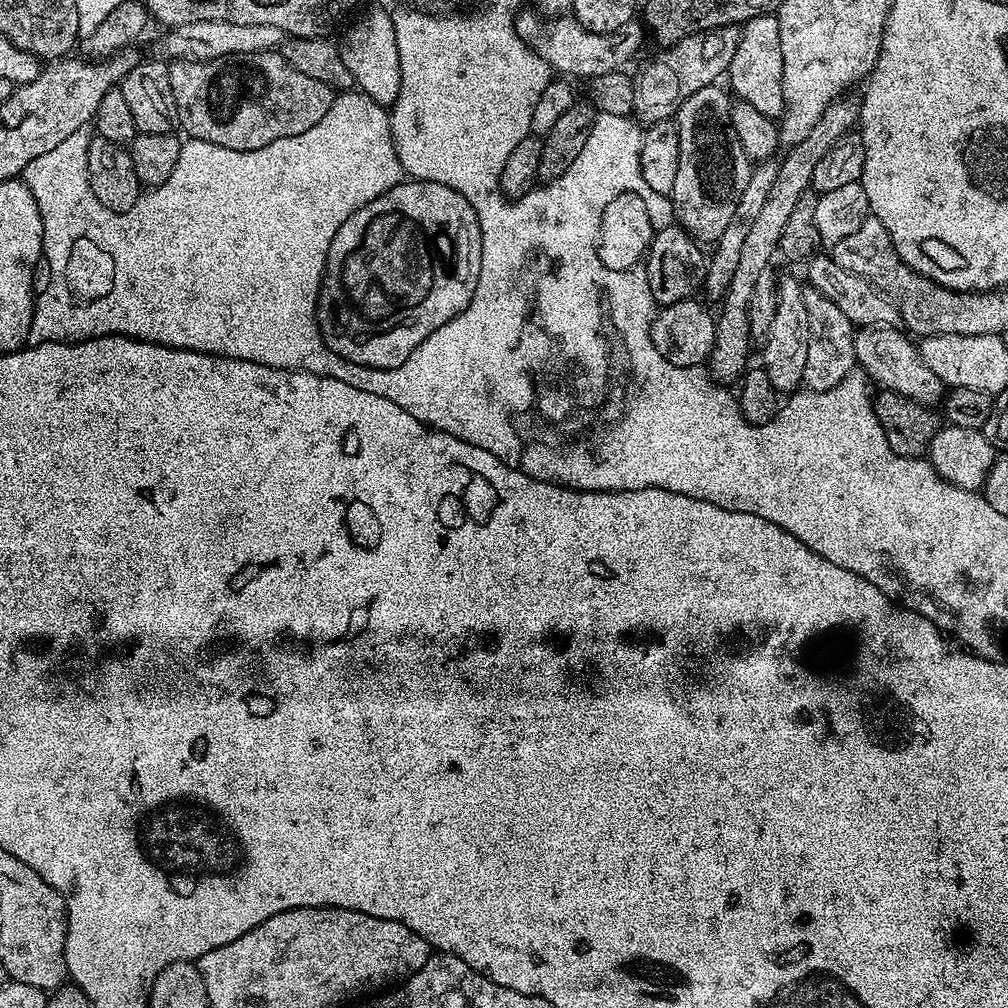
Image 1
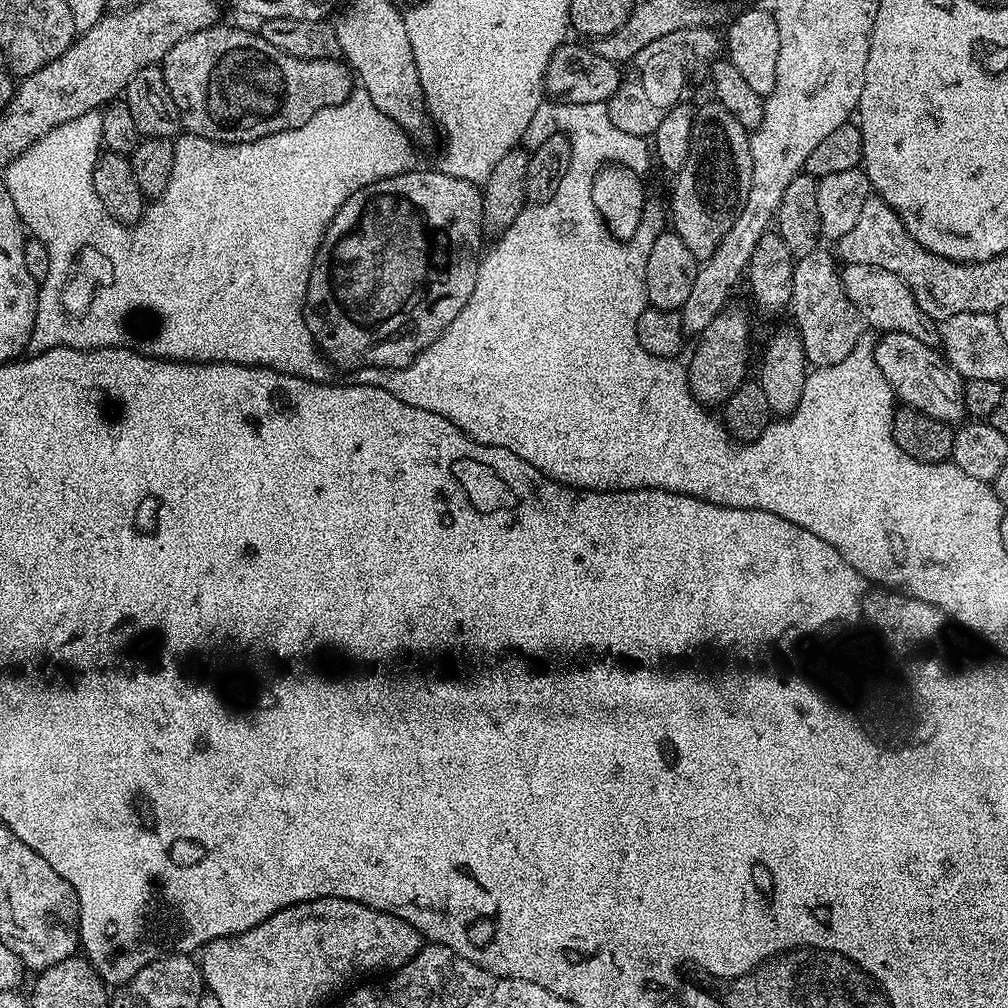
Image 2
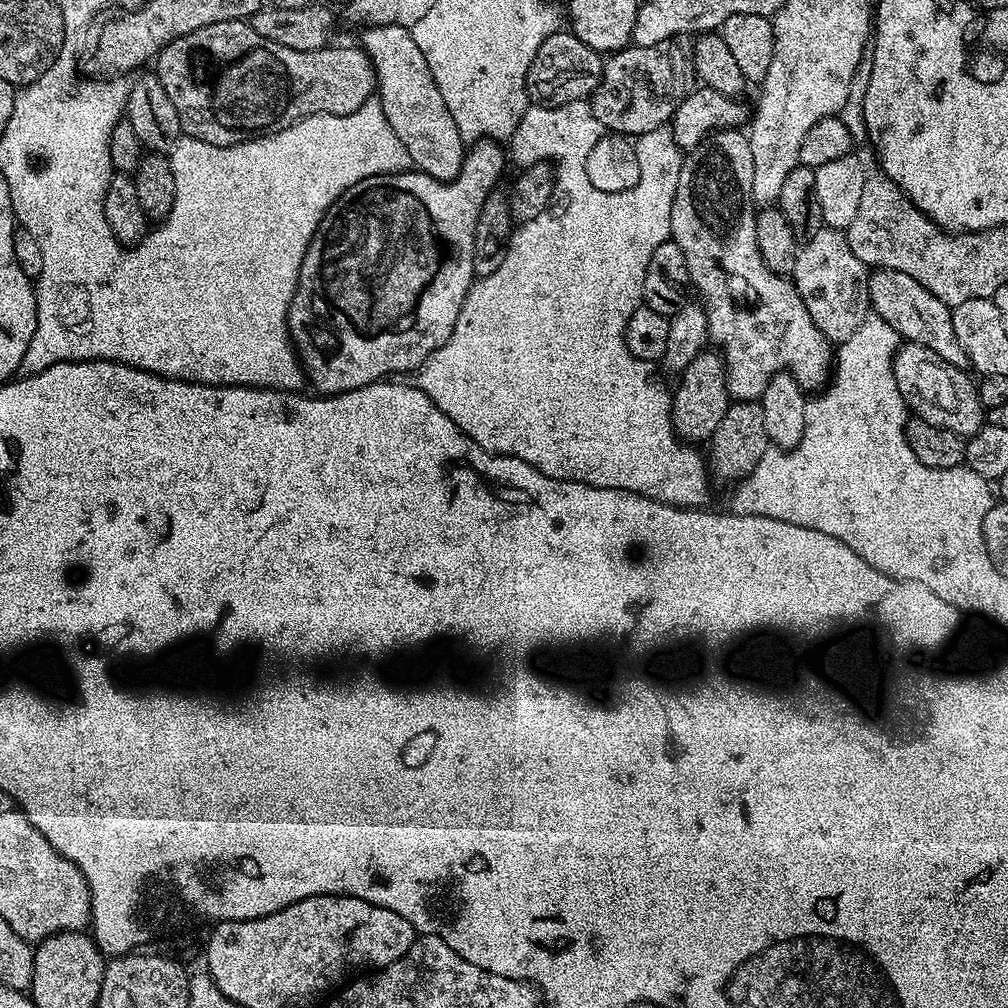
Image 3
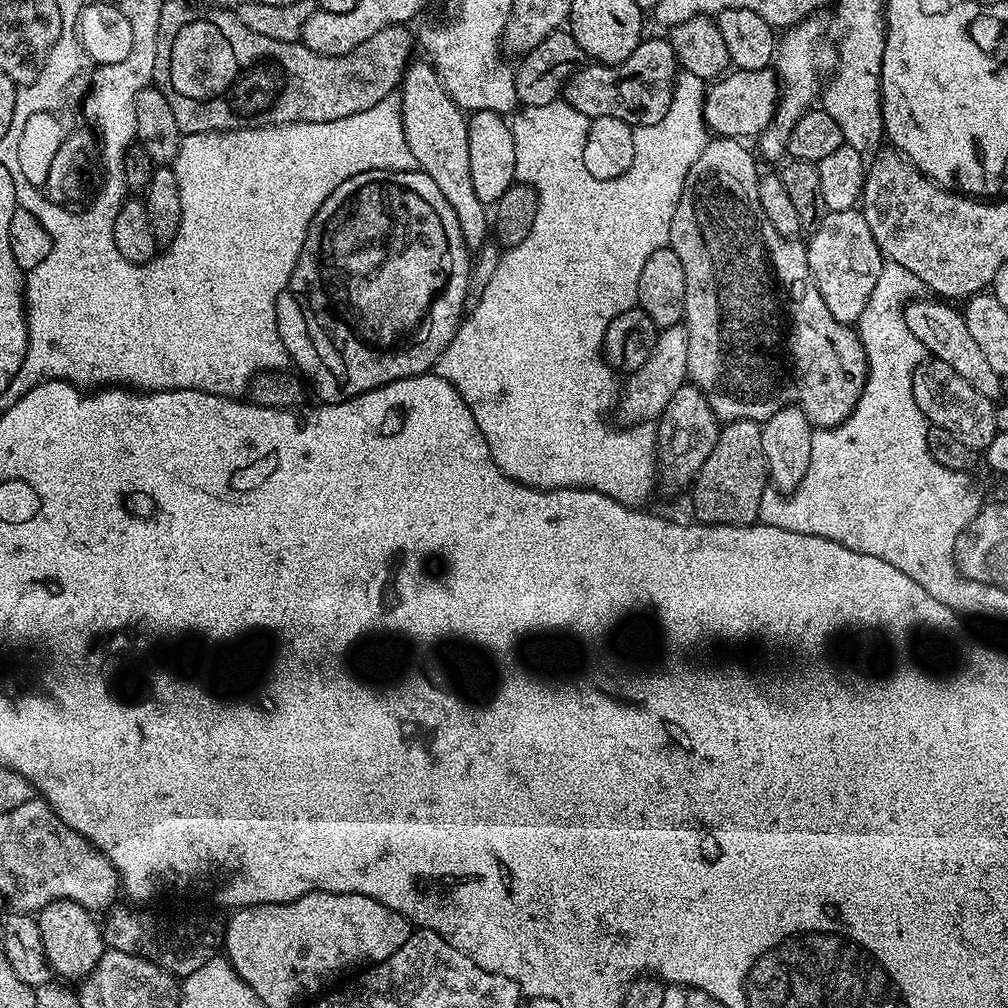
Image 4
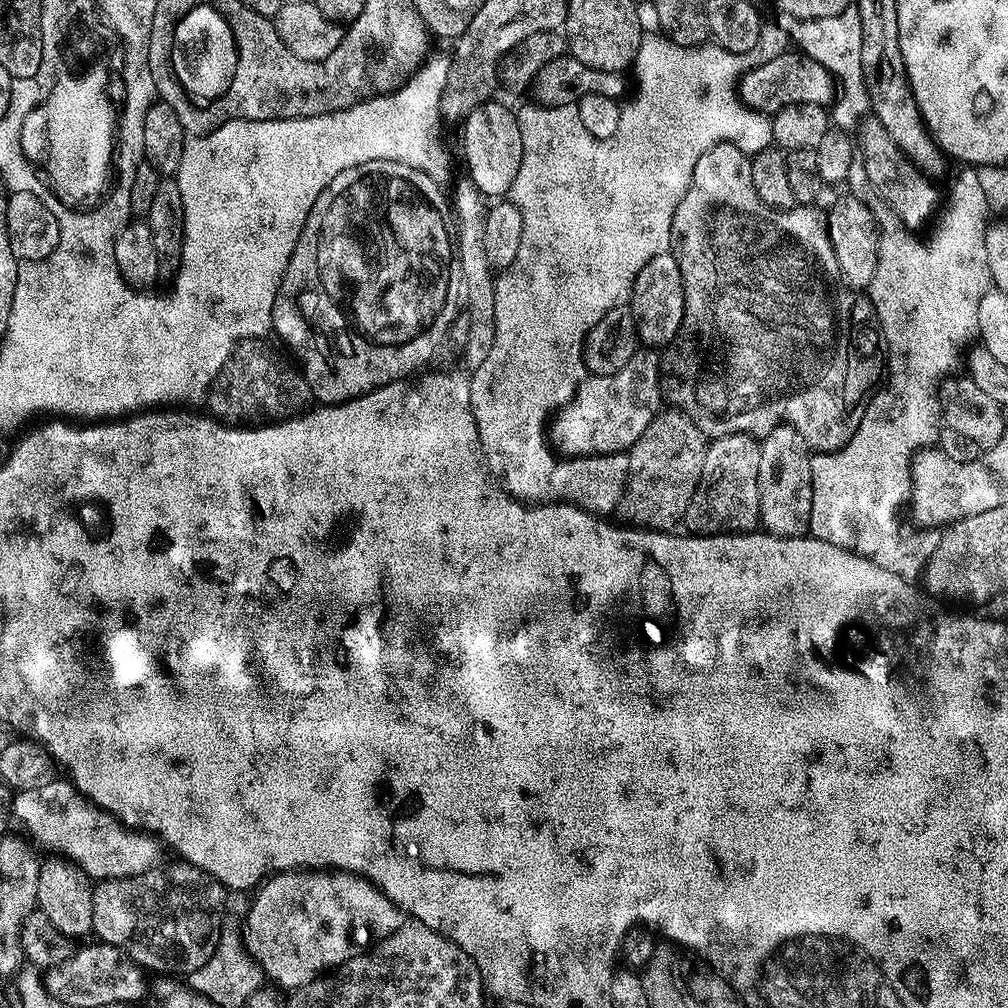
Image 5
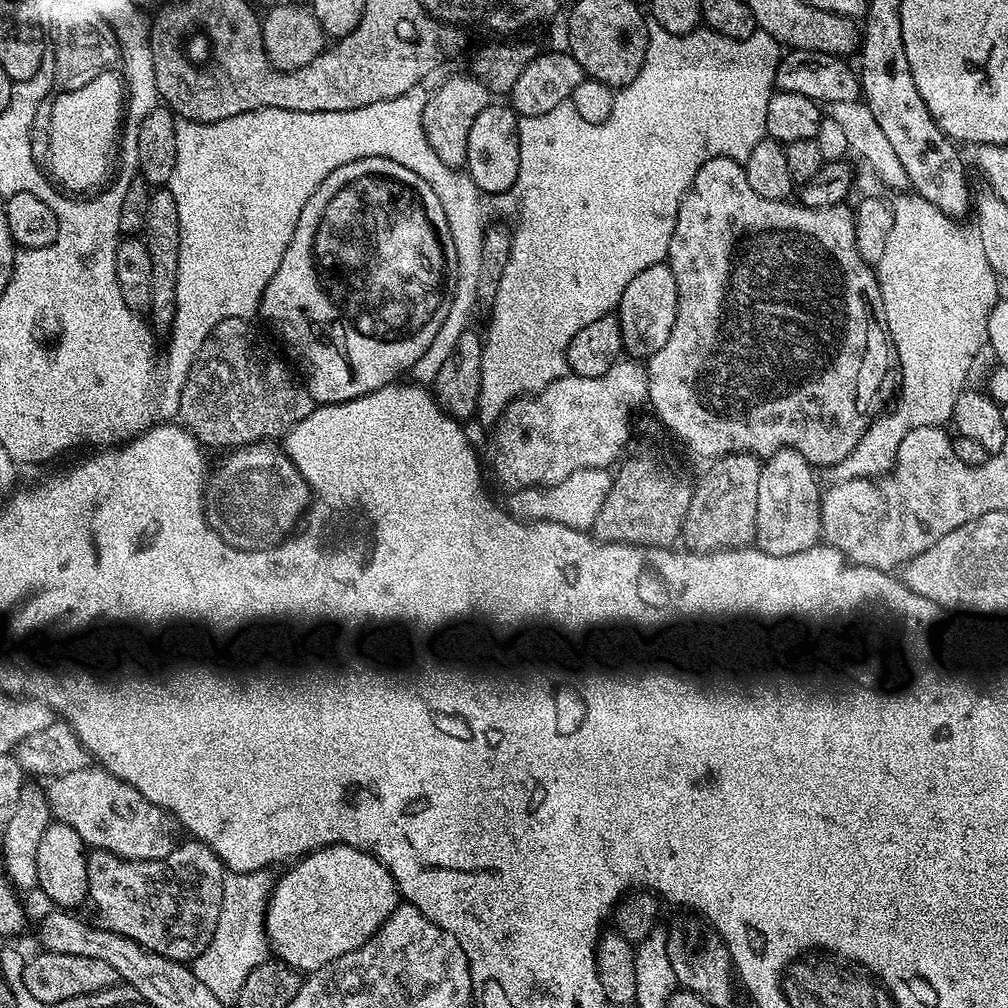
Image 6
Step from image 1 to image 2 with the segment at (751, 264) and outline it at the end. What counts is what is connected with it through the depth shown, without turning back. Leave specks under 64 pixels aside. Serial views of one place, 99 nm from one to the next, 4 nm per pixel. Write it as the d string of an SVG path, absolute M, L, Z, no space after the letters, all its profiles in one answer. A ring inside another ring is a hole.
M737 302L729 303L706 326L706 330L699 333L694 352L687 361L688 385L696 400L706 406L723 405L734 394L734 390L747 379L748 354L750 352L750 330L752 324L748 321L748 312Z

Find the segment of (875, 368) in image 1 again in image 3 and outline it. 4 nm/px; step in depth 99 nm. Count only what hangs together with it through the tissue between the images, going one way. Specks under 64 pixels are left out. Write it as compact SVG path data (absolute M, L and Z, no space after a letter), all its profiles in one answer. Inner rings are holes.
M901 343L892 360L894 378L909 413L929 423L944 427L963 438L970 438L986 423L986 410L976 393L976 384L963 368L956 368L946 358L938 358L934 350L921 344Z

